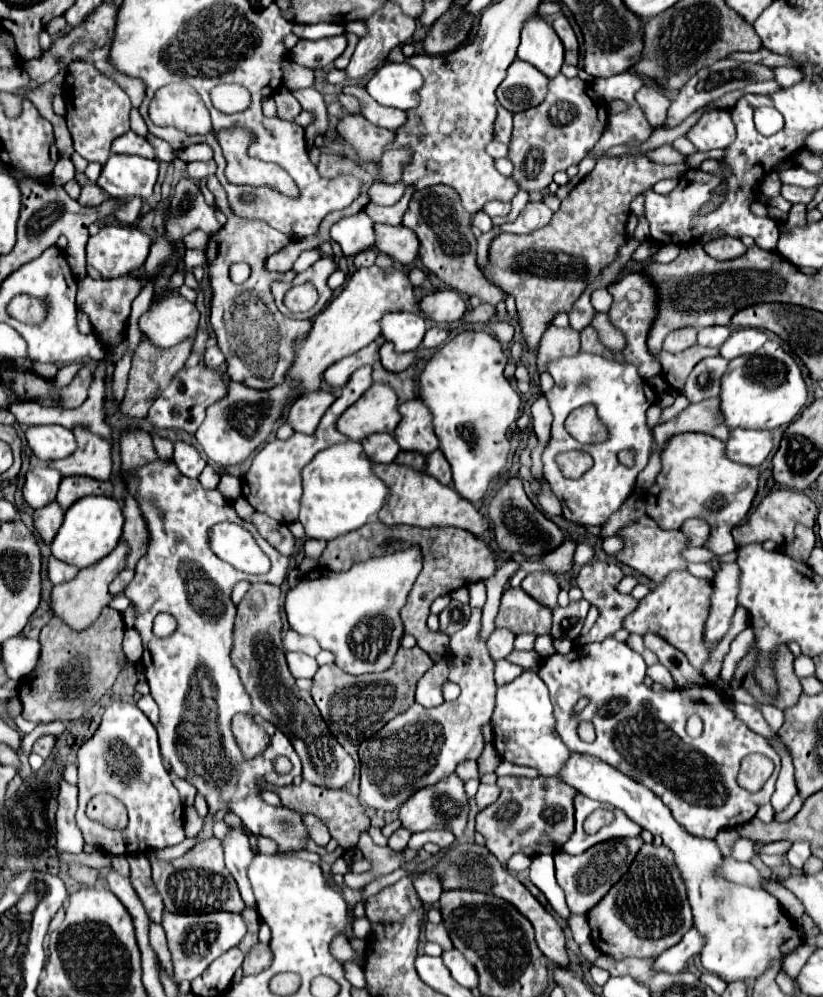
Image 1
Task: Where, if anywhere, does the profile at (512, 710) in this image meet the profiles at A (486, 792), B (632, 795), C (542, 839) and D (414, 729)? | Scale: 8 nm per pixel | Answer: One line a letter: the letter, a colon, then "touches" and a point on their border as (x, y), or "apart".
A: apart
B: touches (564, 764)
C: touches (549, 776)
D: touches (494, 705)

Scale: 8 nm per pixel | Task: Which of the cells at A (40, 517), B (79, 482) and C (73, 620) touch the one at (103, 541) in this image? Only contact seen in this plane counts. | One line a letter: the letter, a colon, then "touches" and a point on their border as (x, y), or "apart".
A: touches (59, 527)
B: touches (89, 495)
C: touches (102, 558)

